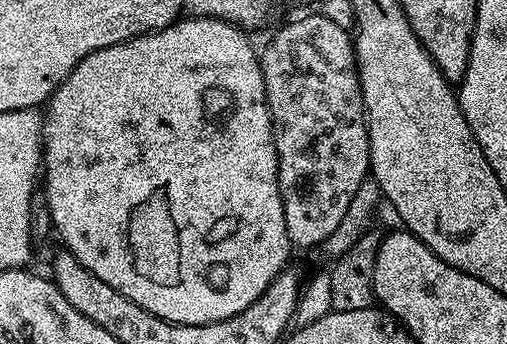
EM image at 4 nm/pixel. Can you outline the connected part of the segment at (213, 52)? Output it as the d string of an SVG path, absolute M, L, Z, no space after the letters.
M189 17L174 21L166 29L154 29L153 32L144 33L141 37L132 37L129 41L118 45L103 47L99 51L87 55L77 64L75 71L71 71L68 79L49 98L47 108L43 113L43 189L45 185L45 201L49 204L49 217L53 220L53 225L57 228L62 243L65 244L62 246L68 252L73 253L75 259L79 259L79 263L83 263L83 267L87 267L87 271L91 271L99 279L103 279L103 283L107 283L107 287L115 287L115 291L119 291L119 295L131 299L131 303L139 303L139 307L151 311L151 315L164 321L170 321L173 325L206 325L223 319L231 319L231 315L241 313L247 307L251 307L251 303L255 303L255 299L259 299L259 295L263 295L263 291L267 291L267 287L280 275L281 270L290 264L291 242L287 235L287 223L283 219L283 199L279 195L277 152L273 142L271 115L265 102L263 71L258 50L256 48L253 50L252 43L245 37L248 37L246 30L237 28L229 21L220 21L217 17Z

